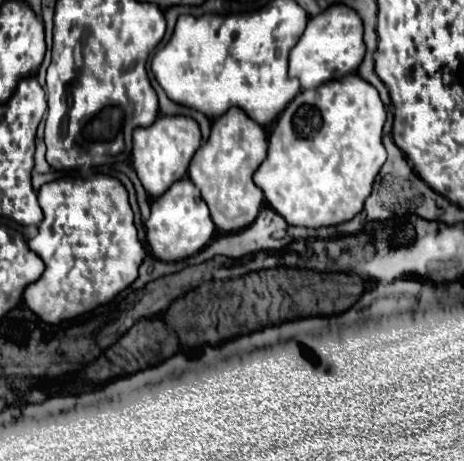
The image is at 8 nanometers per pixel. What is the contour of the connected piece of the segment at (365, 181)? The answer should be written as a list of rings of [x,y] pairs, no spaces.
[[[347,74],[341,80],[325,82],[315,90],[299,92],[279,116],[269,138],[269,154],[253,176],[255,184],[263,190],[267,204],[291,226],[321,228],[351,220],[363,210],[363,202],[371,194],[373,182],[387,158],[381,140],[385,118],[387,112],[379,92],[357,74]]]

